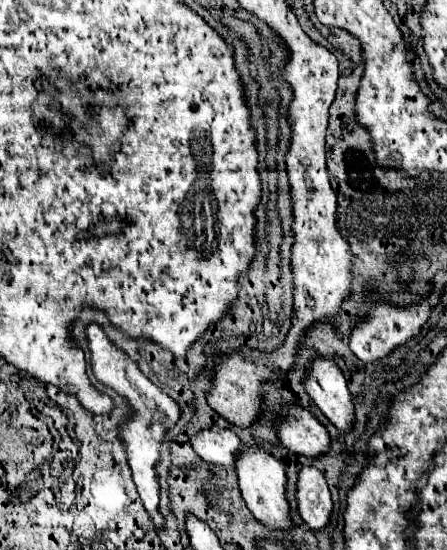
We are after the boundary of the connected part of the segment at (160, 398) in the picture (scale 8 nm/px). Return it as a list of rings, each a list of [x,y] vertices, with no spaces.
[[[92,323],[88,327],[88,335],[90,335],[90,349],[92,349],[92,369],[94,375],[104,383],[110,385],[112,389],[116,389],[120,395],[124,395],[130,405],[134,407],[134,417],[122,425],[120,429],[120,437],[126,443],[126,453],[128,453],[128,463],[132,469],[132,479],[138,487],[140,499],[146,507],[146,511],[150,513],[156,531],[164,529],[164,517],[158,513],[160,507],[160,477],[156,473],[156,465],[160,461],[160,447],[162,441],[166,437],[166,433],[178,423],[178,419],[182,417],[182,409],[180,405],[168,397],[166,393],[162,393],[154,383],[150,383],[142,371],[138,369],[138,365],[134,361],[130,361],[122,351],[118,351],[108,339],[106,333]]]

